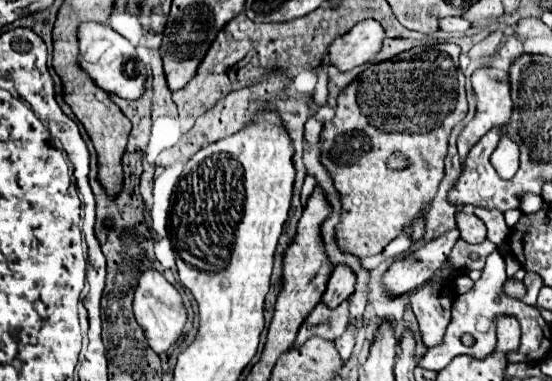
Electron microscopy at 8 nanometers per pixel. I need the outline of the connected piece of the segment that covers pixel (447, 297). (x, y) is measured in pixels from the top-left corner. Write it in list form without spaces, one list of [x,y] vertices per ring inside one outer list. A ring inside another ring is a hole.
[[[431,280],[423,284],[421,290],[415,290],[409,300],[419,320],[423,342],[427,346],[439,346],[439,342],[443,342],[447,322],[451,322],[451,306],[455,300],[451,280]]]

